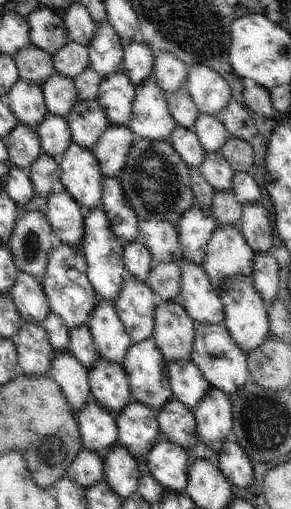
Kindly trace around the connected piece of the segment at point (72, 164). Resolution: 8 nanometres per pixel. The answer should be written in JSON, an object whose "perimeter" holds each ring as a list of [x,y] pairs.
{"perimeter":[[[72,143],[70,149],[65,151],[59,168],[62,172],[59,186],[71,195],[71,198],[83,208],[83,211],[95,210],[102,206],[101,201],[105,176],[99,168],[99,163],[93,151],[83,150],[83,147]]]}

